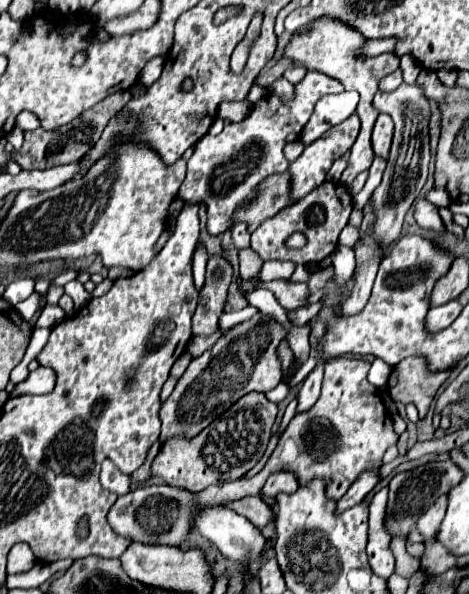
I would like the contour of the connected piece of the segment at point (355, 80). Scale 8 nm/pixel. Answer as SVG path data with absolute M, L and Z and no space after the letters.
M321 18L317 22L313 22L313 30L309 34L297 34L291 38L287 50L285 50L285 56L293 62L293 64L299 64L299 66L305 66L307 70L317 70L317 72L323 72L335 80L339 80L345 90L357 90L361 94L361 100L359 100L359 106L357 106L357 114L361 118L361 132L351 148L351 156L349 156L349 166L347 170L343 172L341 176L341 182L345 186L349 186L355 176L363 170L369 170L375 154L371 150L371 130L373 130L373 124L379 116L379 110L373 108L373 96L377 92L377 86L379 86L379 80L383 76L387 76L389 72L397 70L399 68L399 58L395 54L381 54L377 58L369 58L369 60L361 60L355 56L355 52L361 48L361 44L365 42L365 38L361 38L359 32L355 32L353 28L349 28L347 24L343 22L333 22L333 20L327 20L327 18Z

